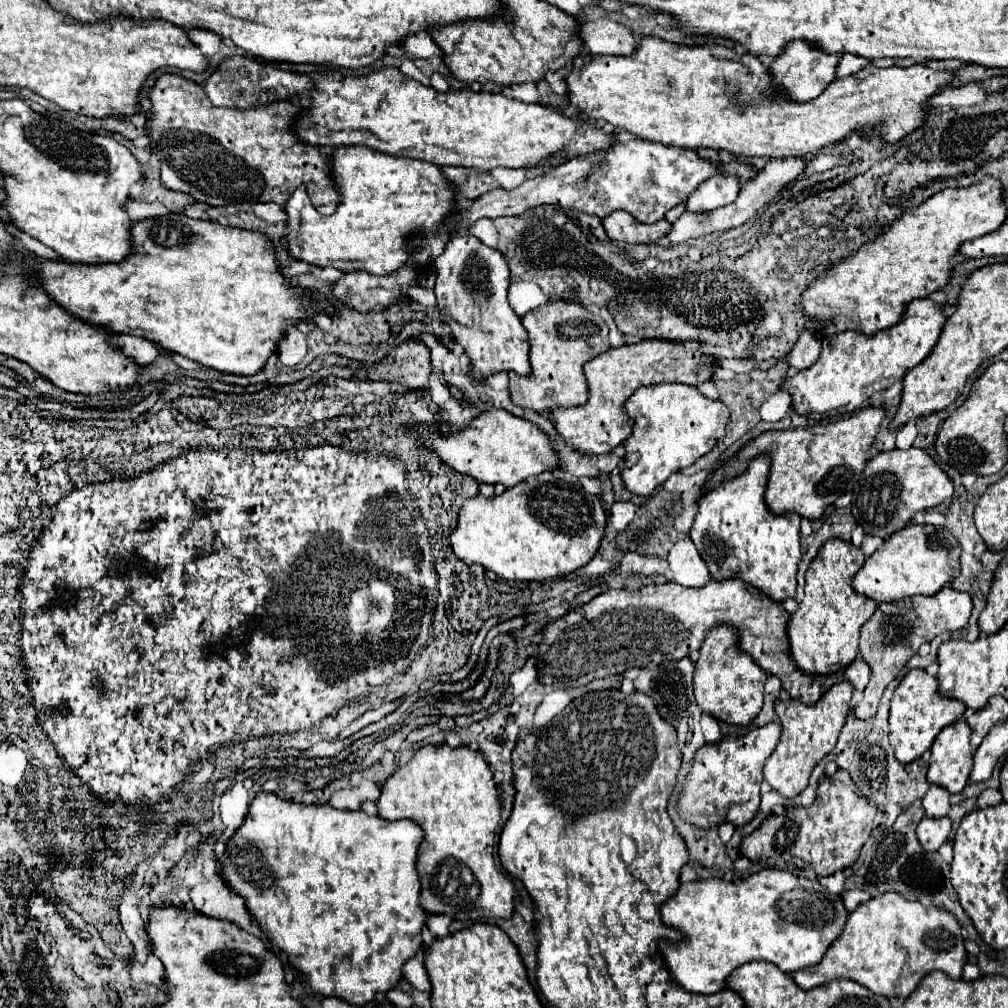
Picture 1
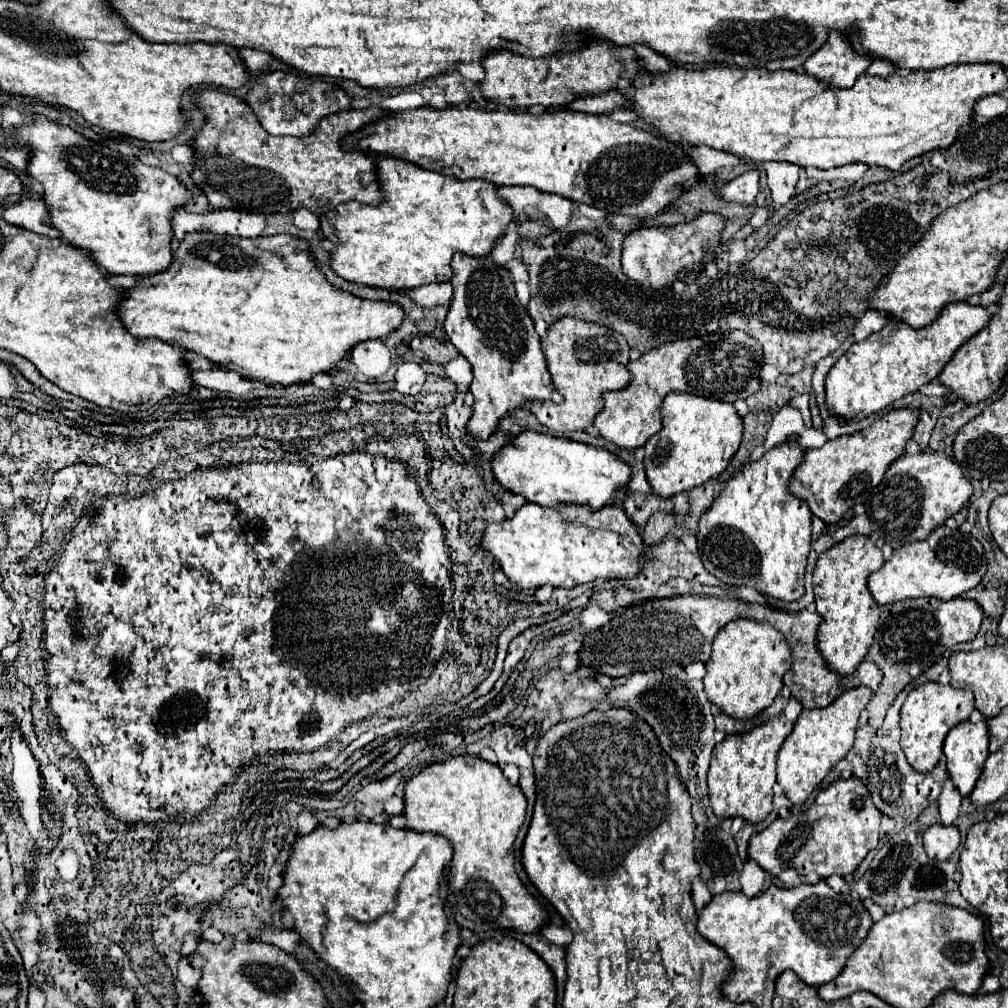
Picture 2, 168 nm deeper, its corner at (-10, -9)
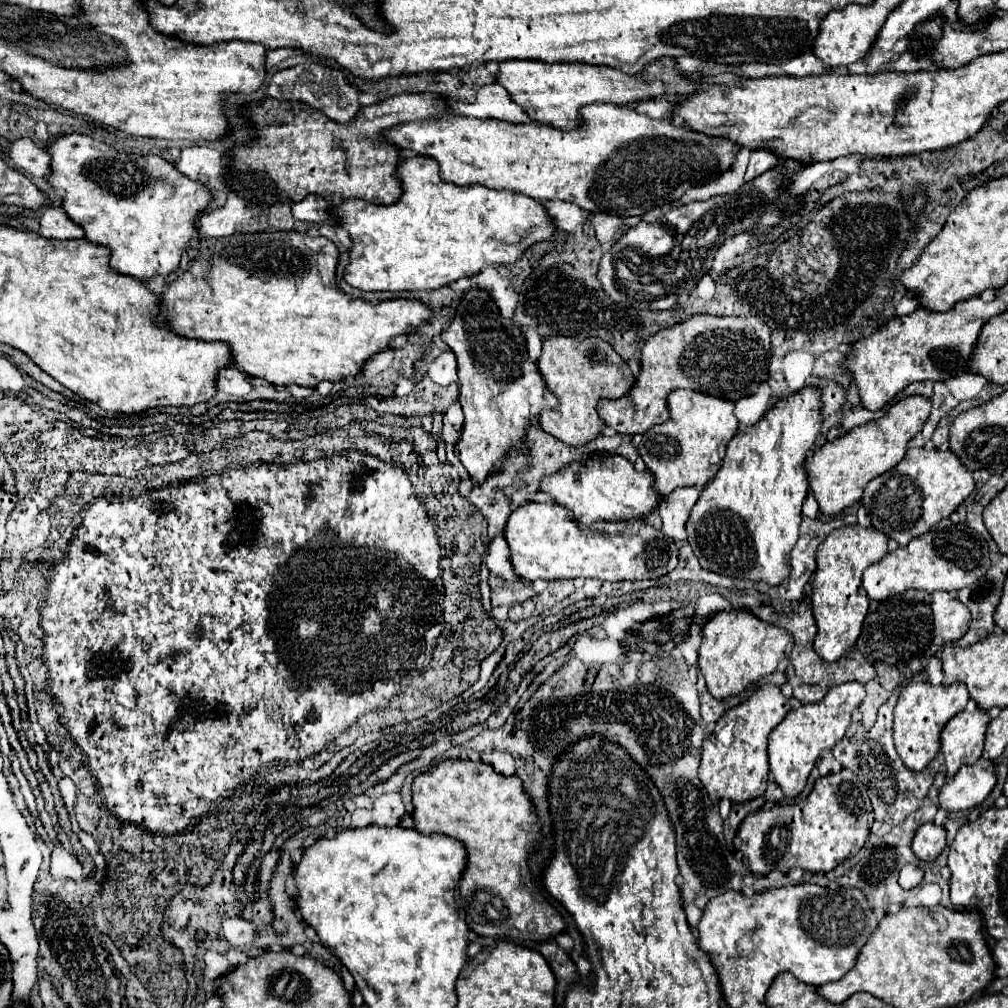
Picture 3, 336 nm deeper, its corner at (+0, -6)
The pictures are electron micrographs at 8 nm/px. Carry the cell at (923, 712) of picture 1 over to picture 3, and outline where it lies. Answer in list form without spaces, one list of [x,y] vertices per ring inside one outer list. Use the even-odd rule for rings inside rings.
[[[910,682],[898,698],[894,710],[894,744],[902,762],[918,772],[924,770],[940,750],[940,732],[946,722],[964,710],[970,694],[964,684],[934,686],[930,682]]]

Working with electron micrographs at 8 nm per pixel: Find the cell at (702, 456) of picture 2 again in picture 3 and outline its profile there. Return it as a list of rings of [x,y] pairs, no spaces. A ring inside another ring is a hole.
[[[674,390],[668,396],[668,406],[670,420],[644,432],[638,454],[654,474],[654,486],[660,494],[670,494],[682,486],[706,486],[722,466],[726,444],[738,432],[734,404],[694,390]],[[712,454],[716,454],[716,464],[710,464]]]

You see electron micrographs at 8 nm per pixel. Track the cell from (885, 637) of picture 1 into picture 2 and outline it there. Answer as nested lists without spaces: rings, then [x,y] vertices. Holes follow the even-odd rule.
[[[908,599],[898,601],[894,605],[886,605],[884,615],[880,617],[878,631],[874,637],[874,643],[868,651],[872,661],[882,669],[884,679],[878,687],[878,691],[872,695],[870,703],[866,705],[868,711],[868,723],[872,727],[880,727],[888,705],[892,705],[894,697],[912,681],[916,679],[924,669],[928,669],[940,653],[944,653],[944,647],[954,647],[962,641],[972,641],[980,629],[982,623],[982,607],[976,605],[972,599]]]

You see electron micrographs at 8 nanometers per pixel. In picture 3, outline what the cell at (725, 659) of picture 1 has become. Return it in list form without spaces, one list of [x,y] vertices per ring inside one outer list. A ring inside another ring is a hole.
[[[746,606],[716,612],[702,630],[700,644],[700,672],[706,678],[708,690],[714,698],[722,700],[742,692],[746,686],[756,684],[762,676],[772,674],[780,660],[790,658],[792,636],[772,624],[762,622]]]

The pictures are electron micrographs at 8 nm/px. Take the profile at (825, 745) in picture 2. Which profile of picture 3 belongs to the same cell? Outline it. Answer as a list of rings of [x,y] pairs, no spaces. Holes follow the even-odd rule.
[[[846,682],[846,684],[834,686],[828,690],[822,702],[790,710],[786,718],[770,732],[770,746],[768,746],[770,770],[774,774],[774,780],[778,782],[778,786],[788,798],[798,796],[804,790],[810,770],[814,768],[820,754],[824,750],[830,750],[838,740],[842,740],[850,724],[852,712],[862,704],[864,696],[866,696],[866,690],[858,682]]]

